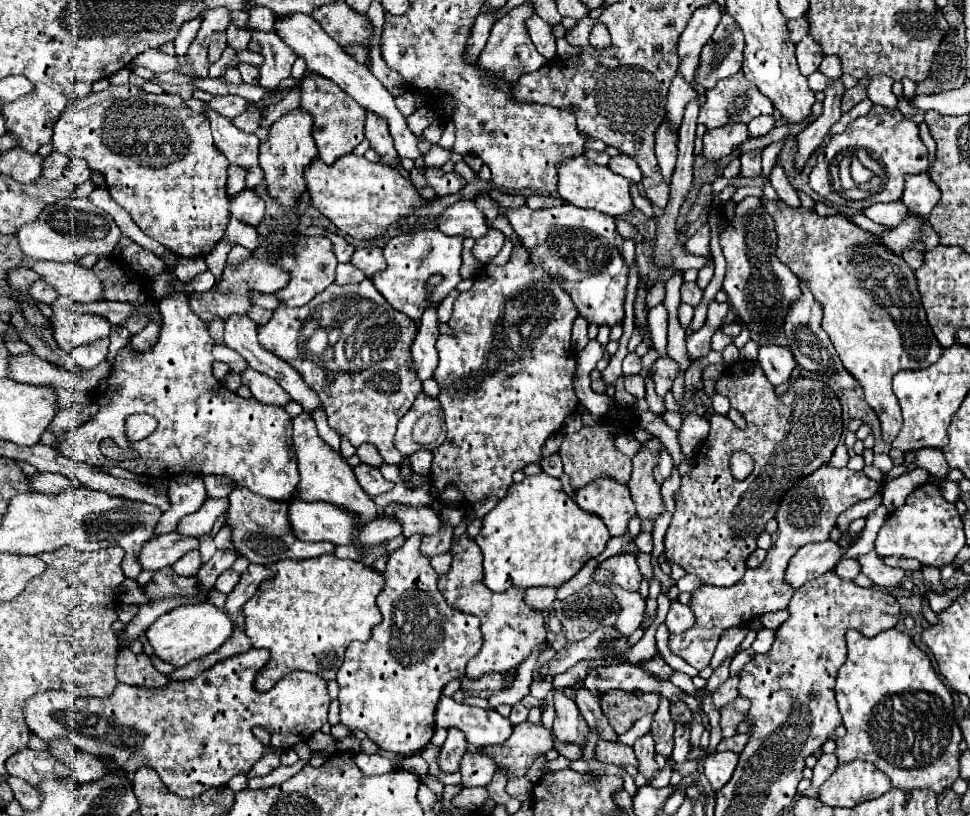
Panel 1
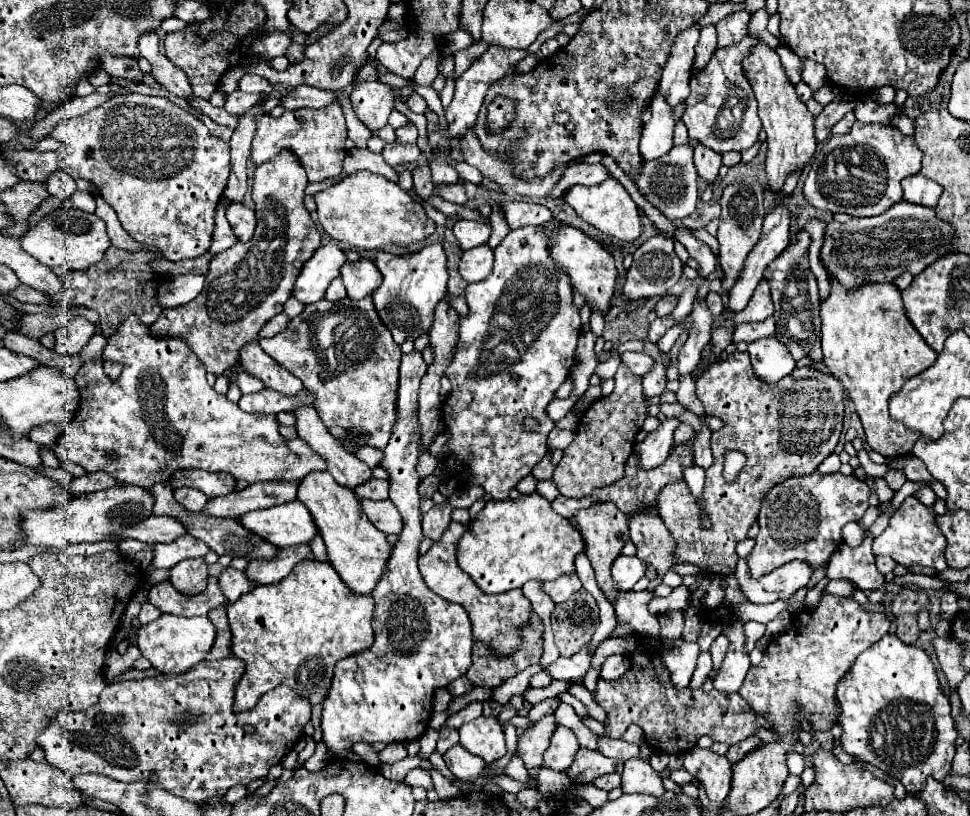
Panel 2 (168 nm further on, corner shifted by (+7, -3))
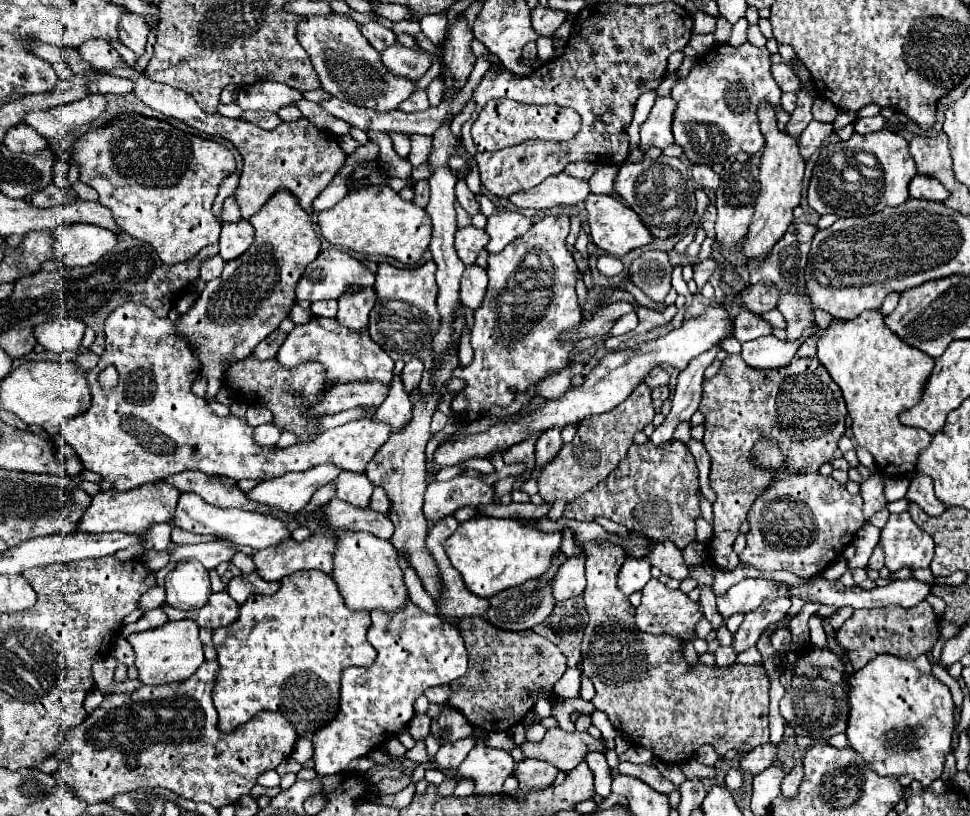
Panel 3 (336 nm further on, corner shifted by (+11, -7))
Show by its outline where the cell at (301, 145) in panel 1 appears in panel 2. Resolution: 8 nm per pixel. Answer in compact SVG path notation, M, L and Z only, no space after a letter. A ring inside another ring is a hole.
M283 150L283 154L277 154L275 158L271 158L271 162L263 162L263 166L257 166L255 182L253 182L253 200L257 204L255 208L257 228L251 242L231 246L229 250L217 254L209 266L203 292L189 304L177 308L165 308L163 314L149 326L151 334L155 334L155 338L165 338L165 336L185 338L191 350L203 362L205 370L213 374L225 374L235 362L239 362L239 348L245 342L255 340L263 324L283 310L285 300L293 292L297 274L301 272L303 264L311 258L311 254L319 248L321 236L309 212L303 206L305 186L307 186L305 170L299 166L299 160L295 158L295 154L291 154L291 150Z

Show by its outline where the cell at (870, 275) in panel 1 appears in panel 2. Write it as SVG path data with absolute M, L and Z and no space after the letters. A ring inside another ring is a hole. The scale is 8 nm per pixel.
M829 278L829 296L821 302L821 312L819 312L819 316L821 316L821 348L823 348L823 362L827 364L827 368L829 368L829 372L847 388L847 392L849 392L849 398L853 400L853 404L855 404L855 410L857 410L857 414L859 414L859 418L861 418L861 422L863 422L863 428L865 428L865 436L867 436L867 444L871 446L871 450L875 450L875 452L879 452L879 454L883 454L885 458L899 458L899 456L905 456L905 454L909 454L911 452L911 448L913 448L913 444L915 444L915 440L919 438L919 434L915 436L915 432L911 432L911 430L907 430L903 424L899 424L899 422L893 422L891 420L891 416L889 416L889 398L891 398L891 394L893 392L899 392L901 390L901 386L905 384L905 380L907 378L911 378L911 376L917 376L917 374L921 374L923 370L927 370L935 360L937 360L937 354L935 354L935 350L931 350L929 348L929 344L919 336L919 332L911 326L911 320L907 318L907 312L903 310L903 300L901 300L901 292L899 292L899 288L897 288L897 284L895 282L881 282L881 284L877 284L877 282L871 282L871 284L863 284L863 286L857 286L855 290L843 290L843 286L839 286L839 280L837 278Z

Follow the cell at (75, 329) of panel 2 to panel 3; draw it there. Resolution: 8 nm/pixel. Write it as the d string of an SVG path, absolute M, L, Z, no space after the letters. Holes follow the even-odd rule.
M57 318L33 328L37 344L51 352L77 352L81 346L81 338L85 332L85 324L79 318Z

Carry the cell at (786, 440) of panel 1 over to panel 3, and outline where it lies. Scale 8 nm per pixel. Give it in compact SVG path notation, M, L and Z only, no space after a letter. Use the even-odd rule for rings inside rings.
M729 354L721 362L719 372L703 380L699 410L705 414L703 444L711 456L709 484L717 494L717 502L713 504L715 536L709 544L709 554L715 566L735 570L739 556L733 552L733 542L739 536L739 526L747 520L755 498L771 482L769 472L749 462L753 444L761 436L775 438L789 456L789 470L817 472L821 464L833 460L839 438L845 432L847 408L841 388L815 356L793 358L785 370L755 370L743 362L741 354Z

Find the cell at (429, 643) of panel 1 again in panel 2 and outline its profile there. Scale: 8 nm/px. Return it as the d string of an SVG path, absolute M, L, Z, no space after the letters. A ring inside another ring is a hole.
M421 352L403 354L401 358L401 374L399 374L399 392L397 392L397 424L393 428L393 436L385 448L383 468L389 474L389 500L399 508L403 516L403 530L399 534L397 544L391 548L391 556L387 560L385 574L381 576L377 588L373 590L375 598L375 616L373 616L373 630L375 642L371 648L351 654L335 664L335 676L331 682L331 690L323 702L323 740L327 748L335 754L343 754L355 742L411 742L425 734L431 714L433 714L433 694L437 688L449 686L455 678L463 676L471 666L471 620L463 606L455 606L439 596L435 596L423 582L419 574L419 544L423 540L421 534L421 510L419 510L419 476L415 472L417 456L419 456L419 424L415 418L415 396L419 390L419 382L427 370L427 364Z

